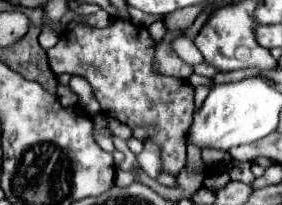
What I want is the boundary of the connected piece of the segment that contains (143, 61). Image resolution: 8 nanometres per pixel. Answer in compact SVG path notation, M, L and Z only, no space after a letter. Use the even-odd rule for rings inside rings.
M113 22L103 30L89 28L89 26L77 26L75 30L61 34L59 42L47 50L47 56L49 56L49 66L57 76L67 72L71 76L81 76L91 84L93 94L95 94L97 102L101 104L101 112L127 124L133 130L135 138L139 138L143 142L145 140L157 142L163 150L165 172L173 174L173 176L179 174L179 170L187 162L185 134L193 120L195 88L187 80L179 80L179 78L171 78L171 76L167 78L155 70L155 40L145 26L137 26L137 24L129 24L129 22Z

